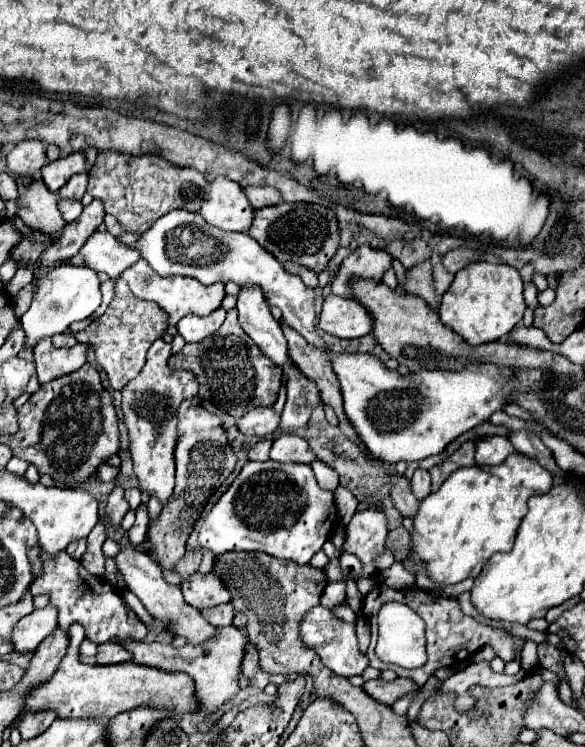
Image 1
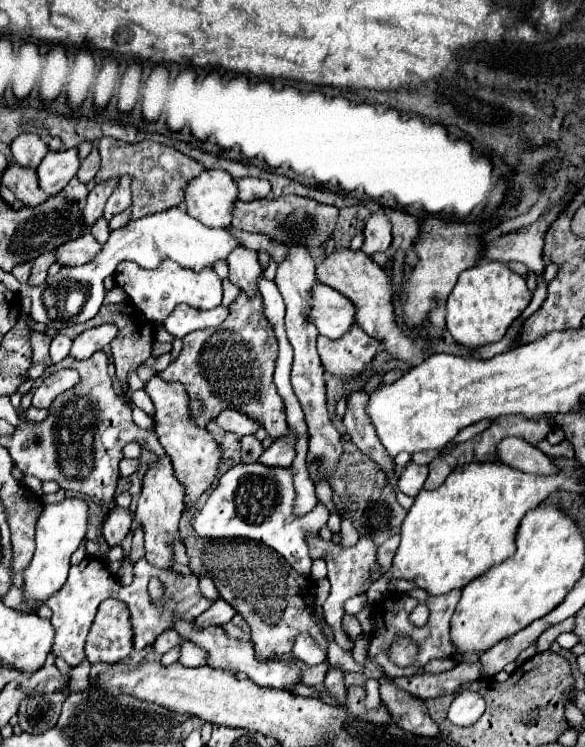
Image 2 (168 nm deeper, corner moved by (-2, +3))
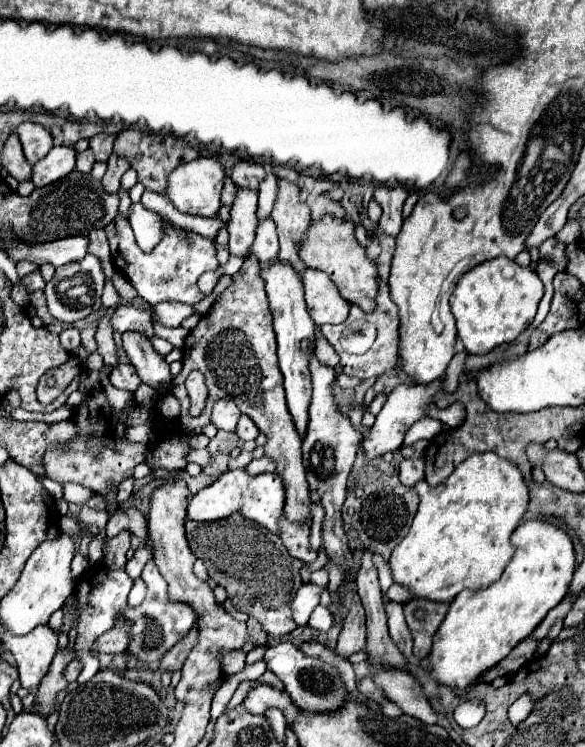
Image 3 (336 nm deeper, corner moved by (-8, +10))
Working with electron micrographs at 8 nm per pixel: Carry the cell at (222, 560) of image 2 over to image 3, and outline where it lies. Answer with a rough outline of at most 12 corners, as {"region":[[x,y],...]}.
{"region":[[240,513],[186,521],[192,553],[272,637],[304,561]]}

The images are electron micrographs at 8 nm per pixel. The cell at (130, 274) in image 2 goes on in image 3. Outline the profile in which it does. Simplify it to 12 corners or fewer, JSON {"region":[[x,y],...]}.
{"region":[[128,217],[104,227],[112,263],[152,307],[194,305],[212,239],[164,223],[144,253]]}

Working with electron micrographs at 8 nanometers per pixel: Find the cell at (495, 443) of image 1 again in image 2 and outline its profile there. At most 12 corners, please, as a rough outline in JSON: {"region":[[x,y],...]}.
{"region":[[504,438],[498,460],[530,474],[556,472],[548,456],[522,438]]}

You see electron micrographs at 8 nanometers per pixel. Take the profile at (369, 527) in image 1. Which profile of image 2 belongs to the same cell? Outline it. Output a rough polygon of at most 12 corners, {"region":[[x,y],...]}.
{"region":[[308,536],[312,560],[326,554],[330,596],[322,606],[334,642],[352,650],[344,602],[366,592],[378,570],[370,536],[344,548]]}

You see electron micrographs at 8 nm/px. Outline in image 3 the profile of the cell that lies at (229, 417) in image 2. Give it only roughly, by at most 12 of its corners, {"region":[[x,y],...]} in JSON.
{"region":[[220,399],[212,409],[212,423],[234,431],[240,409]]}

